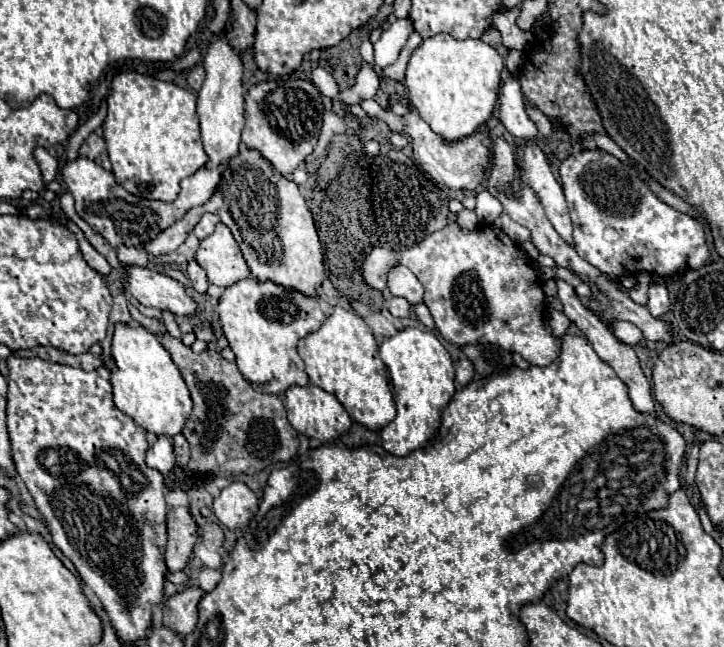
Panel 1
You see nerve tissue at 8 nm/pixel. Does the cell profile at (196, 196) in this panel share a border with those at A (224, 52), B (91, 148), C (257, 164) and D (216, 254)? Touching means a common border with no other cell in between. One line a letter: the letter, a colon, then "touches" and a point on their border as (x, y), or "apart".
A: touches (214, 167)
B: touches (95, 163)
C: touches (188, 209)
D: apart

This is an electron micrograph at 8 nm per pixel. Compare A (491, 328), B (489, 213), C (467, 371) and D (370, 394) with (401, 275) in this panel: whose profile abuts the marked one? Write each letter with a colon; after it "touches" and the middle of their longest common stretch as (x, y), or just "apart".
A: touches (415, 277)
B: apart
C: apart
D: apart

